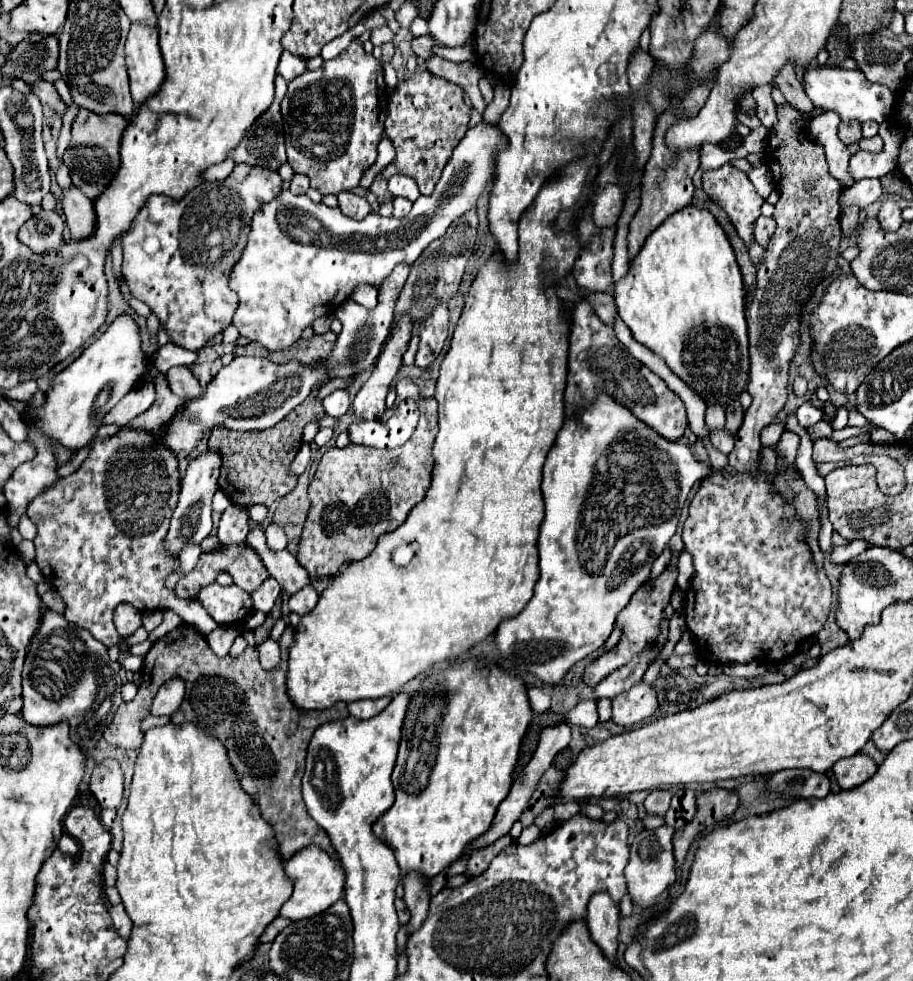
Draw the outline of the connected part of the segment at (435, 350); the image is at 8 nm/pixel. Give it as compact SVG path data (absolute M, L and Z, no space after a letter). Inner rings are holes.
M438 304L432 316L420 322L418 336L420 336L420 346L418 346L414 364L420 368L426 368L442 352L444 340L448 336L448 306L446 304Z

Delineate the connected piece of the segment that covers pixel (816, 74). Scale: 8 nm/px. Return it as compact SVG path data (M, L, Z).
M808 68L804 74L804 90L816 108L824 112L836 112L842 122L886 122L894 110L894 92L888 86L872 84L860 70L844 68Z

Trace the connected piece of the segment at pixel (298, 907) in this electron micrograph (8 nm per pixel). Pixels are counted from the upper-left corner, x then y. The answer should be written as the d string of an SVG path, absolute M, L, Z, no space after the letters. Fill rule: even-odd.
M310 846L310 848L304 848L304 850L296 852L284 864L284 872L294 882L294 892L282 904L280 916L288 918L292 922L304 920L304 918L312 918L312 916L324 912L336 900L340 900L342 894L344 894L344 870L324 850L320 850L318 846Z

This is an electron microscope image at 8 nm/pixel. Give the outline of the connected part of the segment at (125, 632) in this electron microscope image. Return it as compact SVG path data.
M122 604L114 610L114 624L116 624L118 634L122 638L126 638L142 626L142 614L140 614L140 610L134 610L134 606Z

